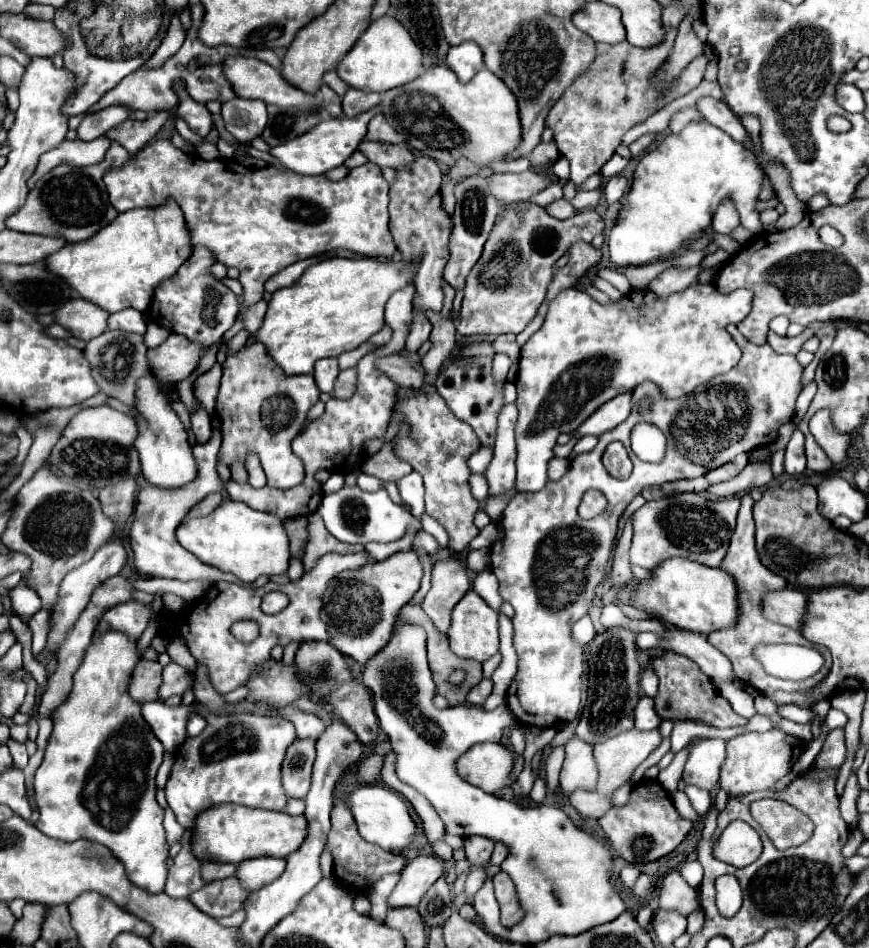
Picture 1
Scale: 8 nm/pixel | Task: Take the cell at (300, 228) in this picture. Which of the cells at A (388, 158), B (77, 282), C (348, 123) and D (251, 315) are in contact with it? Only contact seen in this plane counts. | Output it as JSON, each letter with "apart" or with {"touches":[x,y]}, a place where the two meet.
{"A":{"touches":[375,164]},"B":{"touches":[162,204]},"C":{"touches":[302,174]},"D":{"touches":[247,308]}}

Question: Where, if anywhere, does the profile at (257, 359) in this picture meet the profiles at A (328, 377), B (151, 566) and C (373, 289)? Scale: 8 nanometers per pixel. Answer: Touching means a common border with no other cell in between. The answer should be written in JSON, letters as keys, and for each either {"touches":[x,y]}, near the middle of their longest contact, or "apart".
{"A":{"touches":[316,383]},"B":{"touches":[220,446]},"C":{"touches":[276,363]}}

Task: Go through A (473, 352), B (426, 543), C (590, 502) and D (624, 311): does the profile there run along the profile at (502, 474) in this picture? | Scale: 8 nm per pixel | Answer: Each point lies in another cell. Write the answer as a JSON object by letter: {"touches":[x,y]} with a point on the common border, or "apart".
{"A":{"touches":[497,426]},"B":"apart","C":"apart","D":{"touches":[515,444]}}

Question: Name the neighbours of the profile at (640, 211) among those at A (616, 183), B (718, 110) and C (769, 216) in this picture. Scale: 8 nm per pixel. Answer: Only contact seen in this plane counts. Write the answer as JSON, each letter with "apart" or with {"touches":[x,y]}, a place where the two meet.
{"A":{"touches":[625,193]},"B":{"touches":[722,130]},"C":{"touches":[761,223]}}

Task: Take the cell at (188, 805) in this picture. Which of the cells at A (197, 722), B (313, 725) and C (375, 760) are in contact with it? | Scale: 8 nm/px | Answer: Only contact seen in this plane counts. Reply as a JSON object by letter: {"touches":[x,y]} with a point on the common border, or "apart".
{"A":{"touches":[199,734]},"B":{"touches":[292,724]},"C":"apart"}

